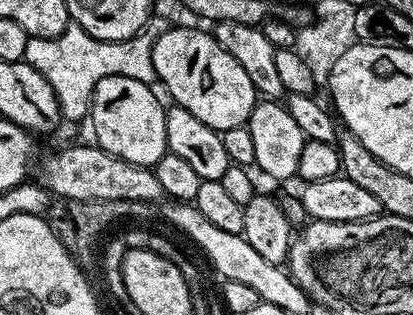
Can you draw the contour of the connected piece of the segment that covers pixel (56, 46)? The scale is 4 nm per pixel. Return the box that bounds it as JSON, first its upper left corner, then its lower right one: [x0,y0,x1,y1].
[24,23,155,122]

